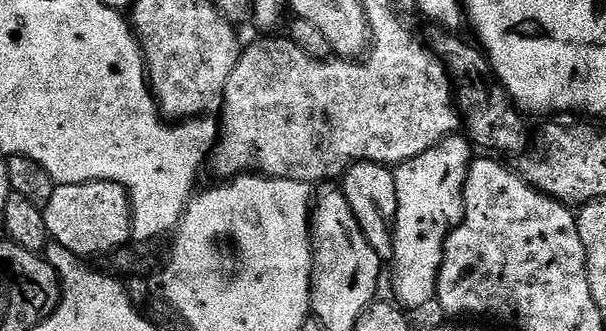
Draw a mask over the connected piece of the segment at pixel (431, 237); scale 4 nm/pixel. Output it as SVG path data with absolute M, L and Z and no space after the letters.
M452 135L432 146L424 154L395 169L397 218L394 223L392 270L389 276L395 301L413 312L433 301L438 287L439 268L443 260L443 246L447 238L462 224L464 216L463 190L472 163L469 139Z

